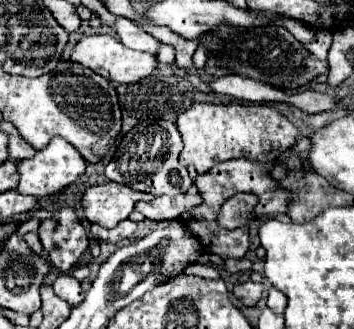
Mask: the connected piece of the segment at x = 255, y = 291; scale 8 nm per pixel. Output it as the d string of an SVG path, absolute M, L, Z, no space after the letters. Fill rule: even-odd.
M246 282L246 284L236 284L234 286L234 296L244 304L244 306L256 306L256 302L262 296L264 286L262 284L254 284L254 282Z

